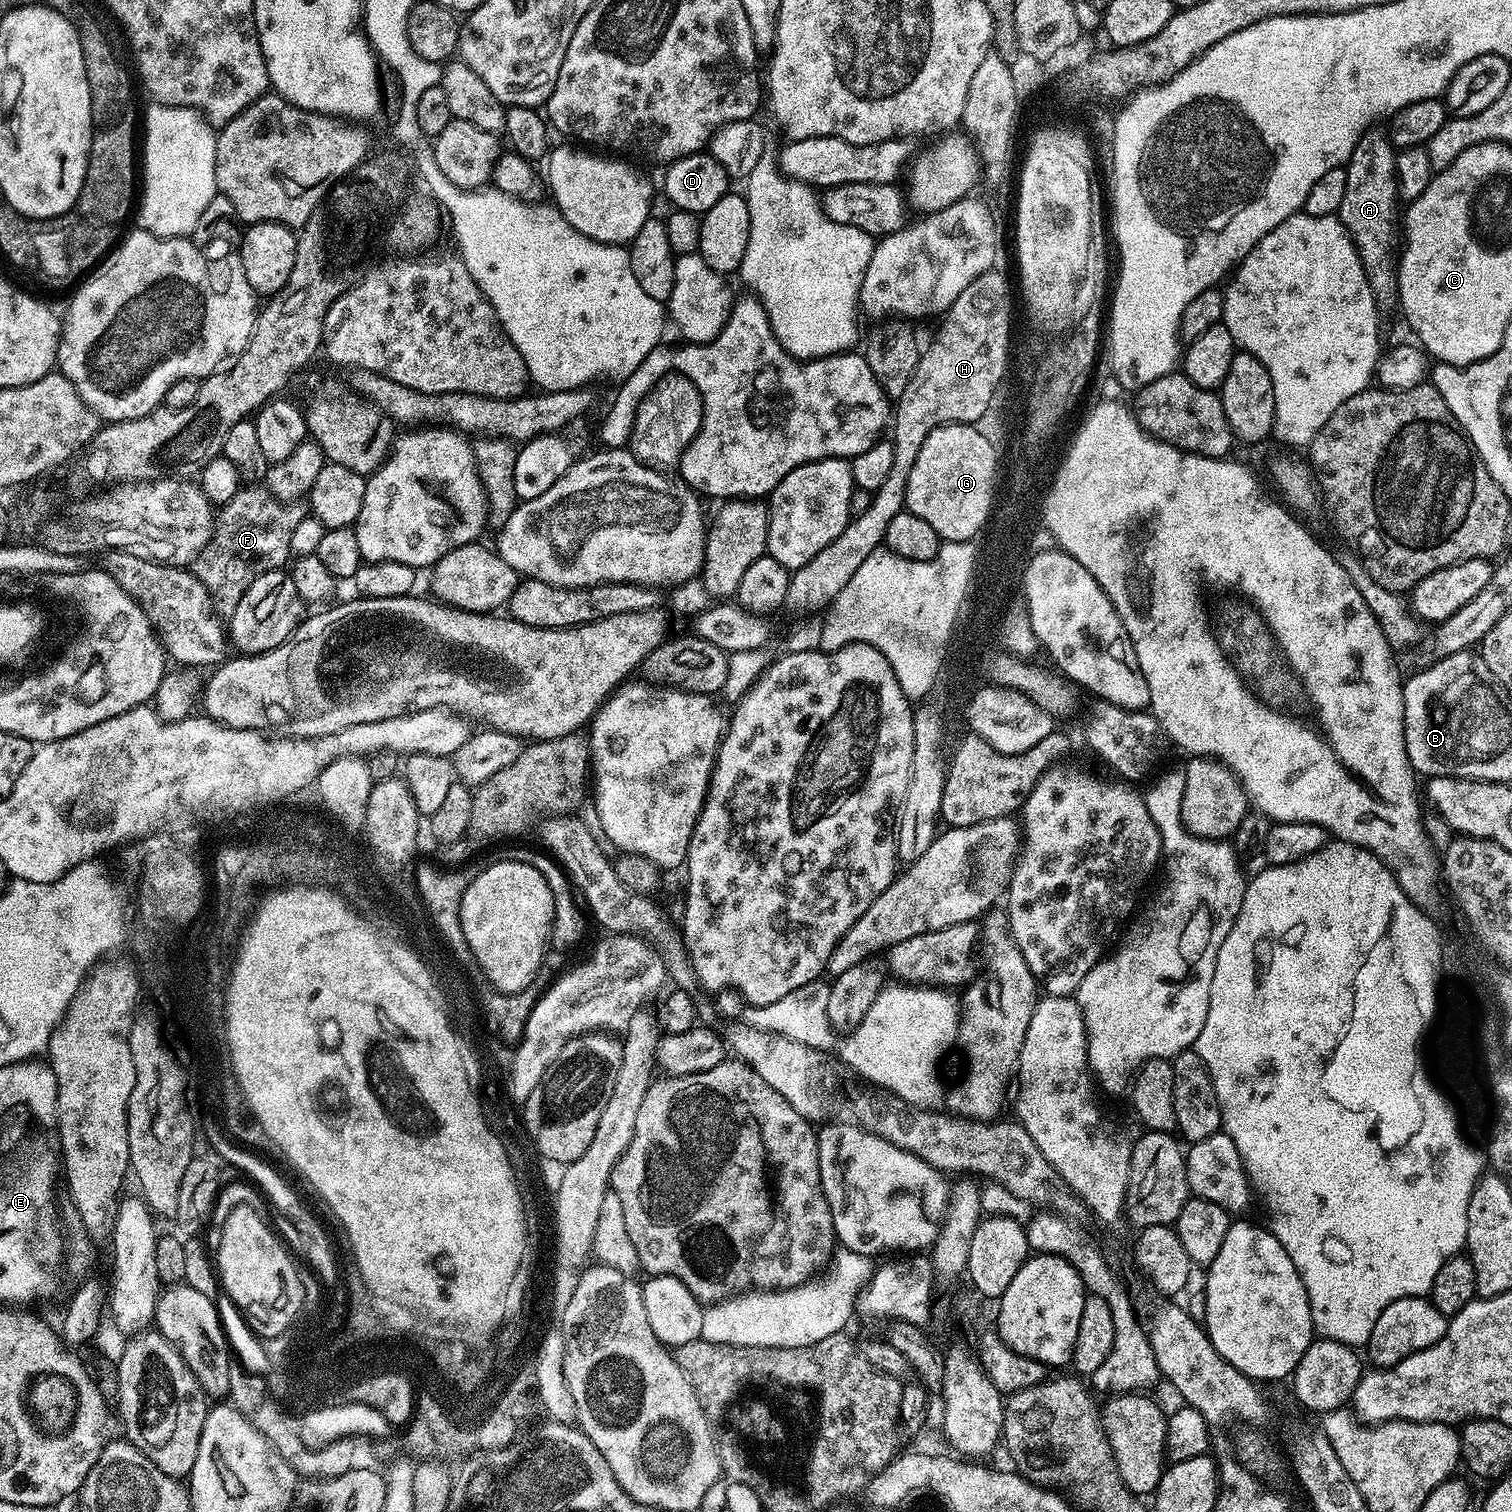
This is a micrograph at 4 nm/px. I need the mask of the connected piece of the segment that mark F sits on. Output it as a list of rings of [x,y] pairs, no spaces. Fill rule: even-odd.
[[[242,486],[238,494],[219,509],[212,540],[190,568],[202,586],[206,586],[221,617],[231,617],[254,578],[283,569],[289,563],[292,556],[290,537],[298,522],[309,512],[304,500],[280,500],[266,486]]]

